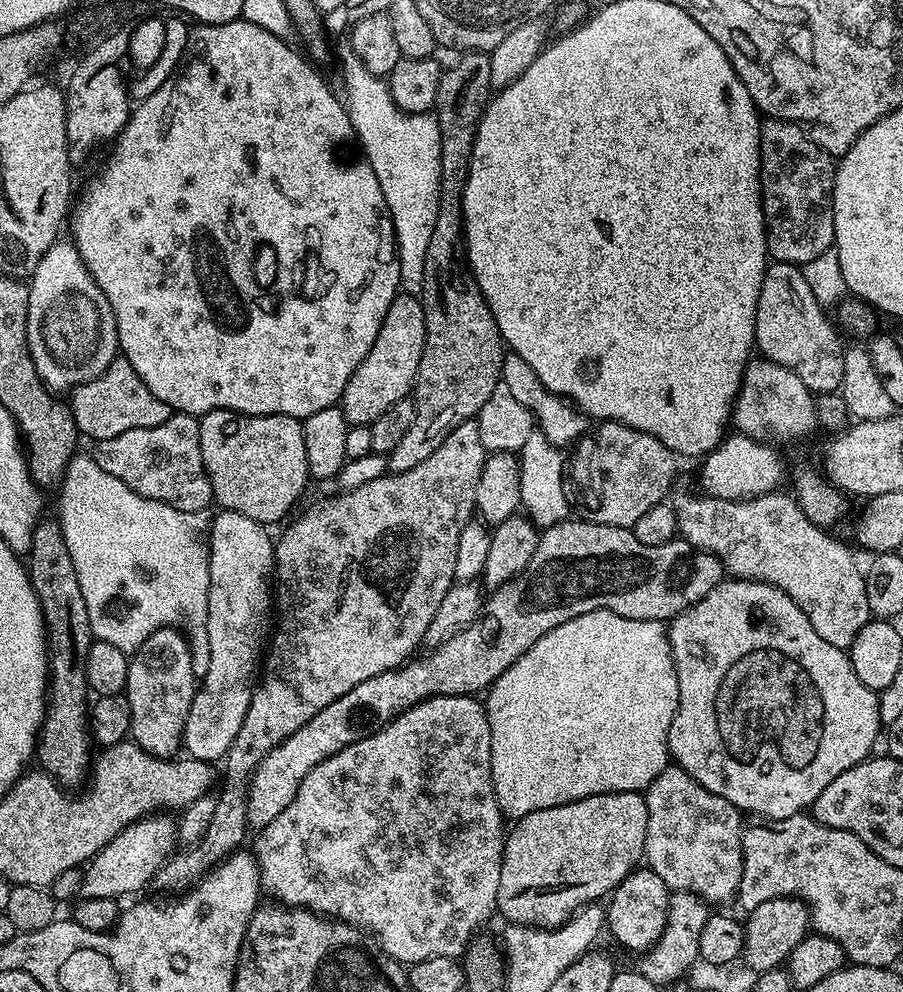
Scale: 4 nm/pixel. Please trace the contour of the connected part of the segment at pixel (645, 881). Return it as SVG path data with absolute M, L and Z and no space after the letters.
M647 866L637 867L635 872L631 872L617 888L613 888L606 900L606 928L618 943L629 948L633 954L639 954L648 951L654 946L654 942L658 942L658 938L662 938L664 927L668 925L668 897L670 890L666 886L666 882L662 882L662 878L658 878L658 874L654 874L654 870Z

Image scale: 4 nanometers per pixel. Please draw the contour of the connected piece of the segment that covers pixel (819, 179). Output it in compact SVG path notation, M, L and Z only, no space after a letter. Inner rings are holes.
M765 119L760 125L760 201L764 207L764 231L768 234L768 254L781 264L804 265L813 261L827 248L833 247L834 214L832 213L832 183L836 164L808 137L801 125L788 120Z

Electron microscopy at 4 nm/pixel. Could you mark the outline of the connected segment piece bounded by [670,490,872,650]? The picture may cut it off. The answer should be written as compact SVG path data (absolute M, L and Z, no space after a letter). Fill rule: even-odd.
M777 490L764 496L752 496L749 500L727 500L699 491L678 492L671 497L670 506L676 511L676 526L683 539L699 551L713 552L723 564L725 573L741 580L765 580L767 584L781 588L798 602L802 614L810 618L810 626L814 626L830 646L851 649L858 630L862 630L872 616L866 598L865 569L862 564L860 568L855 554L842 541L831 536L831 531L819 528L806 518L795 495L788 493L787 496L784 490Z

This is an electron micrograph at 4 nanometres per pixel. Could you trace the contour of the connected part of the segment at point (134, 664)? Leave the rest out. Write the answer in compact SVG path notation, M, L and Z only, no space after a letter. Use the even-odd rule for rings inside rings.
M170 627L150 634L128 662L126 695L132 715L130 736L136 745L152 756L175 757L184 742L186 718L197 687L198 678L194 674L192 651L185 633Z

